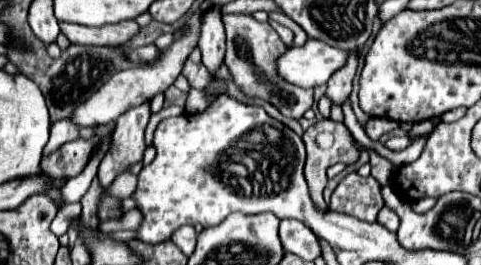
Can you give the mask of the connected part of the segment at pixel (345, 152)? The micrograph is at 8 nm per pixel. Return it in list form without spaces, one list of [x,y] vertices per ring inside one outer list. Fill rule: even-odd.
[[[321,119],[318,122],[314,122],[302,136],[304,144],[306,144],[306,168],[304,168],[304,176],[306,176],[306,182],[308,182],[308,190],[312,194],[312,200],[316,202],[316,206],[320,206],[320,210],[326,210],[326,202],[322,198],[322,190],[326,186],[326,168],[336,164],[336,162],[344,162],[344,164],[352,164],[358,160],[360,156],[360,150],[356,148],[354,144],[354,138],[352,134],[348,132],[348,128],[344,124],[334,124],[331,119]]]

